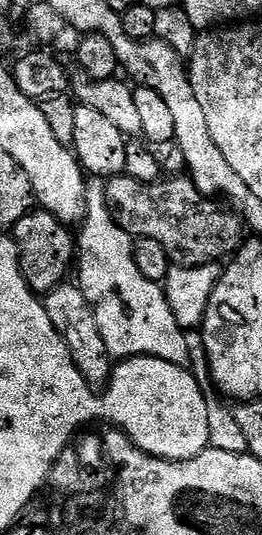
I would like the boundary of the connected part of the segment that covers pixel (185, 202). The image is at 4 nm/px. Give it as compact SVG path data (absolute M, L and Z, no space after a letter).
M124 174L114 176L105 184L105 201L113 220L128 236L159 242L167 250L170 261L179 268L224 261L243 243L240 215L228 207L220 208L216 199L204 196L185 174L170 180L162 178L153 184L144 184Z

